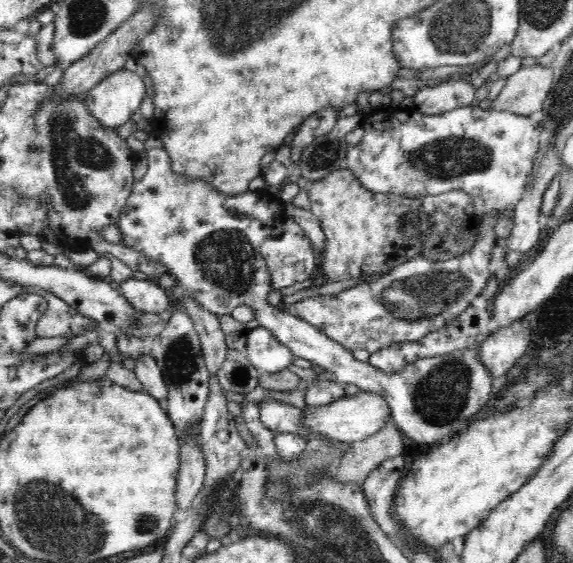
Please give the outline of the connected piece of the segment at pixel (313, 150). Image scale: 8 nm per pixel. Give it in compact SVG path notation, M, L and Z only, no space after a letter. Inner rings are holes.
M357 113L354 116L339 117L336 126L329 134L315 138L304 148L297 163L298 171L295 176L310 180L321 180L347 166L348 143L345 137L349 132L365 124L365 117Z

